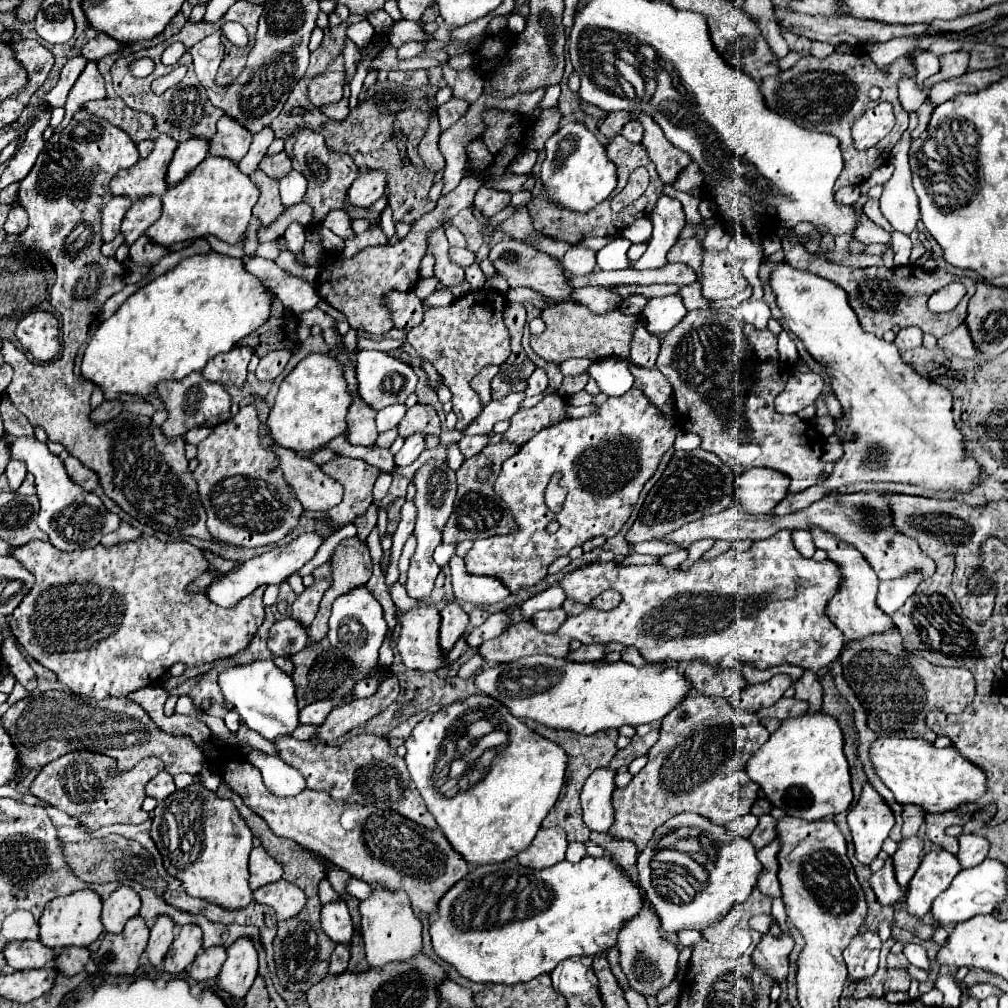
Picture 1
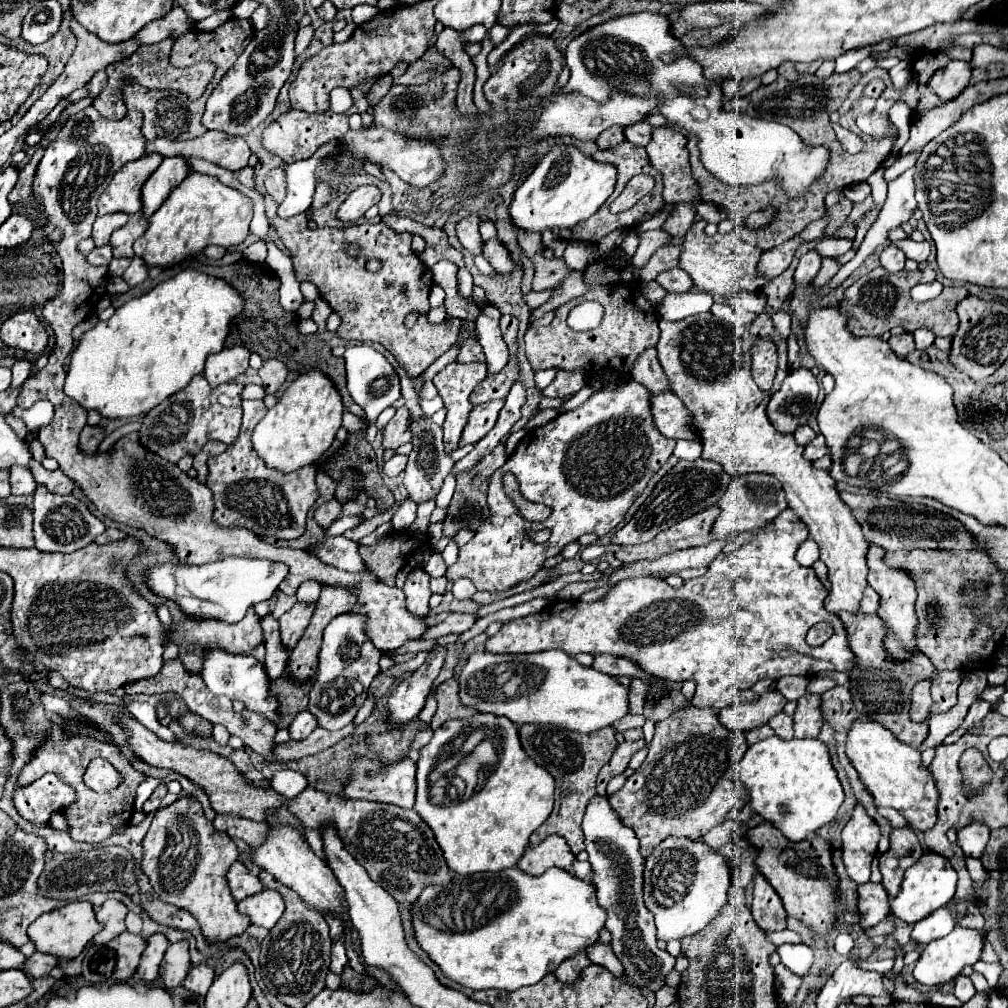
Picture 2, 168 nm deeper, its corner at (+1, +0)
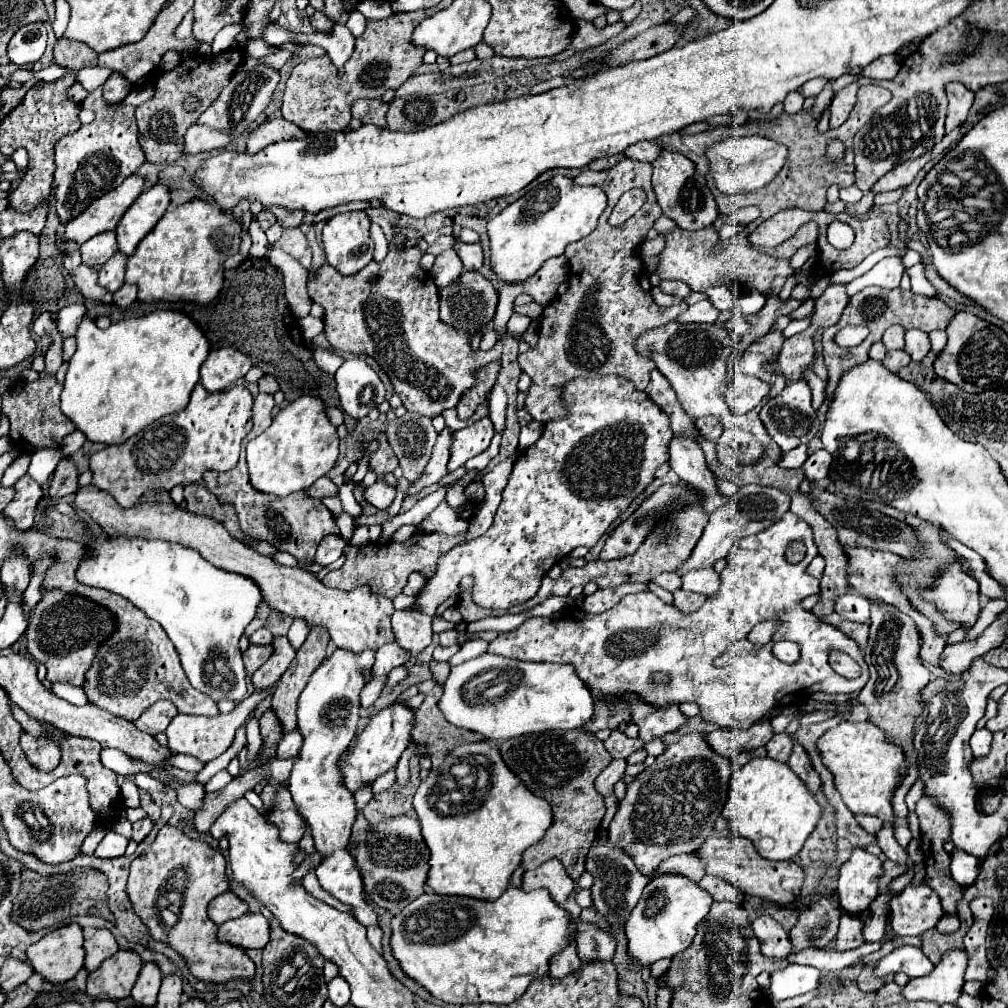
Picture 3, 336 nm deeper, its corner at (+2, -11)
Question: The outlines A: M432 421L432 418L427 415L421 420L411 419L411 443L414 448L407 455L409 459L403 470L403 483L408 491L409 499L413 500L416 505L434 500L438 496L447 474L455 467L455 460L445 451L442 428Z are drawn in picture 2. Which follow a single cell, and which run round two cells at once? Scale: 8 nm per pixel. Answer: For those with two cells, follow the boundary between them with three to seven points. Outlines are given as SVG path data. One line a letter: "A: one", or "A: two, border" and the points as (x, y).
A: one

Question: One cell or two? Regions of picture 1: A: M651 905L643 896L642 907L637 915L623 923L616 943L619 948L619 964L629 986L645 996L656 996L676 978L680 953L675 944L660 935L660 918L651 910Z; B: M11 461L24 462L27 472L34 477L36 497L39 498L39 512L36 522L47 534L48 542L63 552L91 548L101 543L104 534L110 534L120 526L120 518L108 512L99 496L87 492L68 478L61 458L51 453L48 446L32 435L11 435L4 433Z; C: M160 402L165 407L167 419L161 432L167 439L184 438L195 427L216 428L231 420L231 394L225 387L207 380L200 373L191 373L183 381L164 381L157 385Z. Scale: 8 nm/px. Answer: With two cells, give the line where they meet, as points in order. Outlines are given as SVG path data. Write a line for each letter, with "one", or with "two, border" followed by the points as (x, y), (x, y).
A: one
B: one
C: one

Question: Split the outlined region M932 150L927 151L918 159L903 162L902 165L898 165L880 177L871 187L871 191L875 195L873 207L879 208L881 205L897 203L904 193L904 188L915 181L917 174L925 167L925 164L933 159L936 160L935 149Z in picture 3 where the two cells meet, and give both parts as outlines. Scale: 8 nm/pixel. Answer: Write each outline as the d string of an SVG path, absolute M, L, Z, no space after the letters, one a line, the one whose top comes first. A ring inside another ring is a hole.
M935 149L932 150L933 151L927 151L927 153L921 155L918 159L905 161L902 165L891 169L889 173L883 175L883 177L880 177L880 179L874 183L873 187L871 187L872 193L878 195L879 193L887 193L911 185L911 183L915 181L919 171L925 167L925 164L933 159L936 160Z
M904 188L896 189L893 191L889 191L887 193L879 193L878 195L875 195L875 204L873 207L879 208L881 205L887 205L890 203L897 203L899 201L901 195L903 195Z

